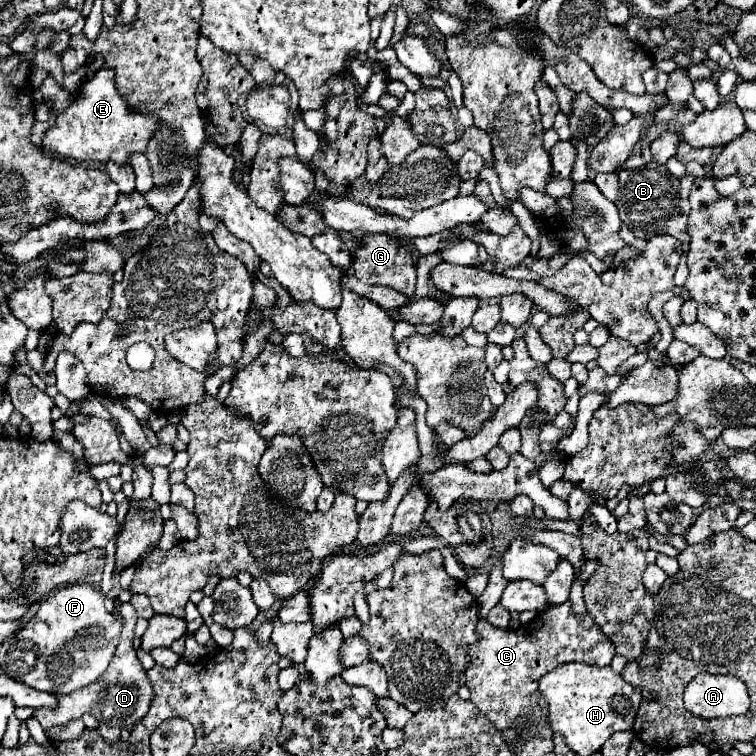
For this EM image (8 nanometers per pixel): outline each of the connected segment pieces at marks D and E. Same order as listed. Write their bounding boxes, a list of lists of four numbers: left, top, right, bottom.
[[35,604,153,730],[43,66,157,166]]

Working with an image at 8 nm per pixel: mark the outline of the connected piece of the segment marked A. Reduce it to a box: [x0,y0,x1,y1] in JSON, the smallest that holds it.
[683,674,749,720]

